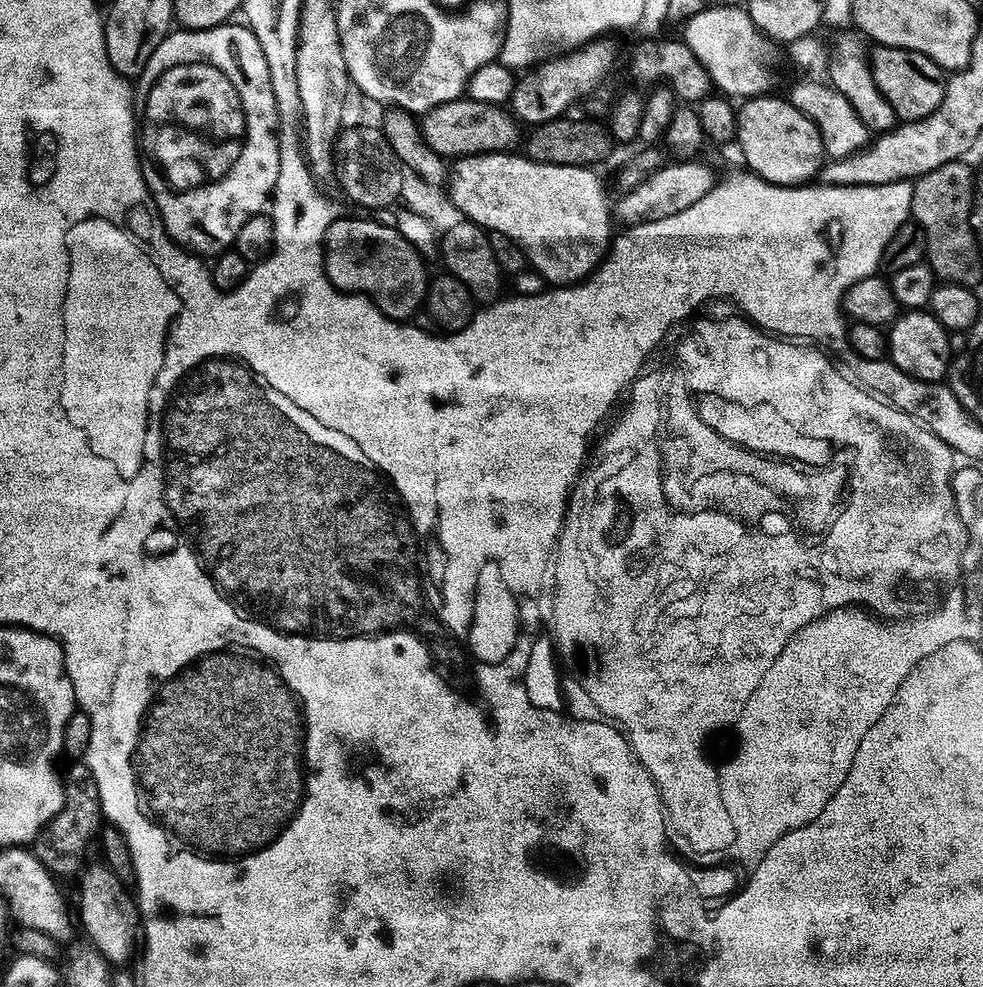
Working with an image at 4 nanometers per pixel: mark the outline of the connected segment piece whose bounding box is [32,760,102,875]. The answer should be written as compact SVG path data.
M76 760L71 764L73 765L68 772L65 771L62 778L64 781L64 806L39 834L32 848L49 871L57 875L70 873L73 875L81 867L82 852L91 838L93 841L102 822L98 786L94 782L92 771L85 761Z

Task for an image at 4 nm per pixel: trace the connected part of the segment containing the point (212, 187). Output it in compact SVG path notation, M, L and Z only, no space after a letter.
M240 22L220 24L217 28L193 28L169 32L168 37L158 46L158 50L150 54L150 62L146 62L142 74L135 81L134 111L138 121L138 151L142 157L144 181L148 187L148 193L152 195L156 212L160 215L160 221L168 231L168 237L193 254L205 254L204 252L219 254L231 249L236 243L238 230L242 230L242 222L246 222L251 216L259 216L265 211L274 186L278 182L280 169L278 154L280 141L274 90L270 90L270 66L266 66L266 58L262 54L262 46L258 46L258 38L254 38L251 30Z

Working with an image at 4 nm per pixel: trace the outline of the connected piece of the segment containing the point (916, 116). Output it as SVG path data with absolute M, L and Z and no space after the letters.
M876 46L871 49L870 63L874 82L878 90L882 90L886 102L890 102L897 121L921 120L938 110L944 97L946 72L930 58L926 58L926 54L905 48Z

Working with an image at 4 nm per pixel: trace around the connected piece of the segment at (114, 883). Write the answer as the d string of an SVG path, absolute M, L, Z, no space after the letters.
M103 862L97 864L85 863L79 869L78 877L80 876L80 922L78 924L88 931L91 947L97 952L101 952L104 959L109 965L116 966L123 960L128 960L132 956L132 947L137 947L138 944L138 905L134 899L133 893L126 889L125 881L118 878L118 874L114 874L114 870L110 870L108 865Z

